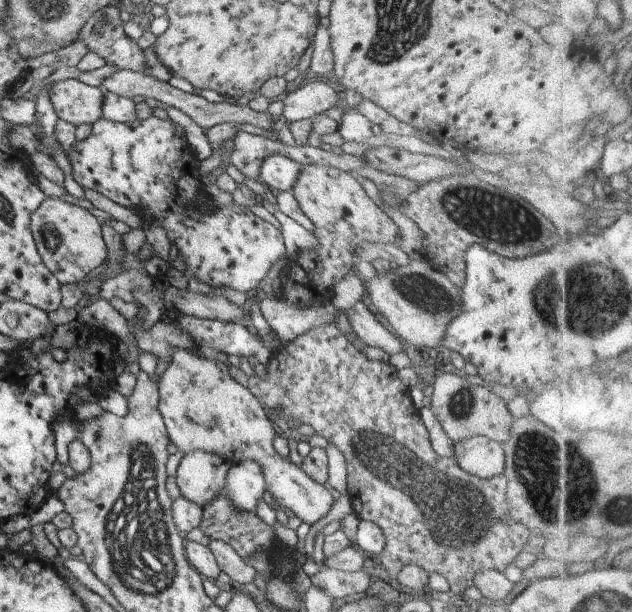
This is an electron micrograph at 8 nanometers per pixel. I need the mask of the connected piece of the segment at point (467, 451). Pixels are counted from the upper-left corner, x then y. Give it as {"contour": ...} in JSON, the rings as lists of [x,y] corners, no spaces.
{"contour":[[[476,435],[453,442],[452,454],[464,472],[478,478],[490,478],[502,472],[502,448],[501,444],[486,436]]]}

